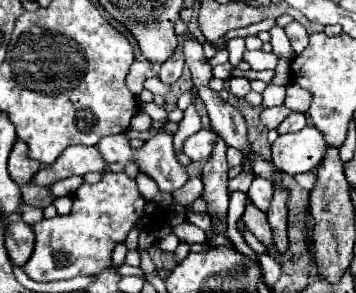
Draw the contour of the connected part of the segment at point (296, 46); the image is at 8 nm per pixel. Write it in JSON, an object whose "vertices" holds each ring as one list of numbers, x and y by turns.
{"vertices":[[294,21,294,25,286,25,286,27,284,27,284,31,286,31,288,39,290,39,290,45,292,45,294,55,302,53,302,51,304,51,304,47,308,45,308,33,306,33,306,29,304,29,300,23,296,23,296,21]]}

